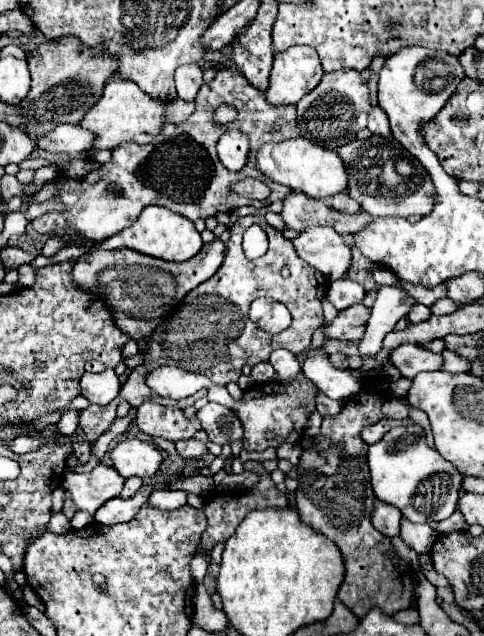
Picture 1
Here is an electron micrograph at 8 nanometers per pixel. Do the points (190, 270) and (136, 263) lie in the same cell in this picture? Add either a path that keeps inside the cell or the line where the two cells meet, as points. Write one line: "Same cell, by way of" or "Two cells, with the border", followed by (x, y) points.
Same cell, by way of (163, 266)

